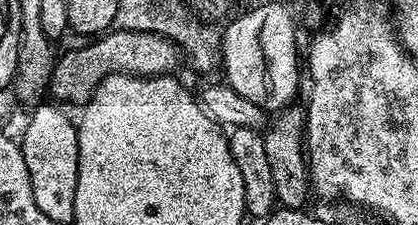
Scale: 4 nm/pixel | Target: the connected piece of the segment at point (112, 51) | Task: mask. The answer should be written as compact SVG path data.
M116 29L89 40L88 45L80 50L61 52L56 58L56 66L52 72L50 93L51 96L57 97L57 99L55 98L57 102L69 101L72 105L83 107L87 105L89 99L94 95L98 83L102 83L102 79L106 79L111 73L129 73L135 77L163 77L177 72L175 69L179 67L180 59L182 60L180 46L162 34Z

